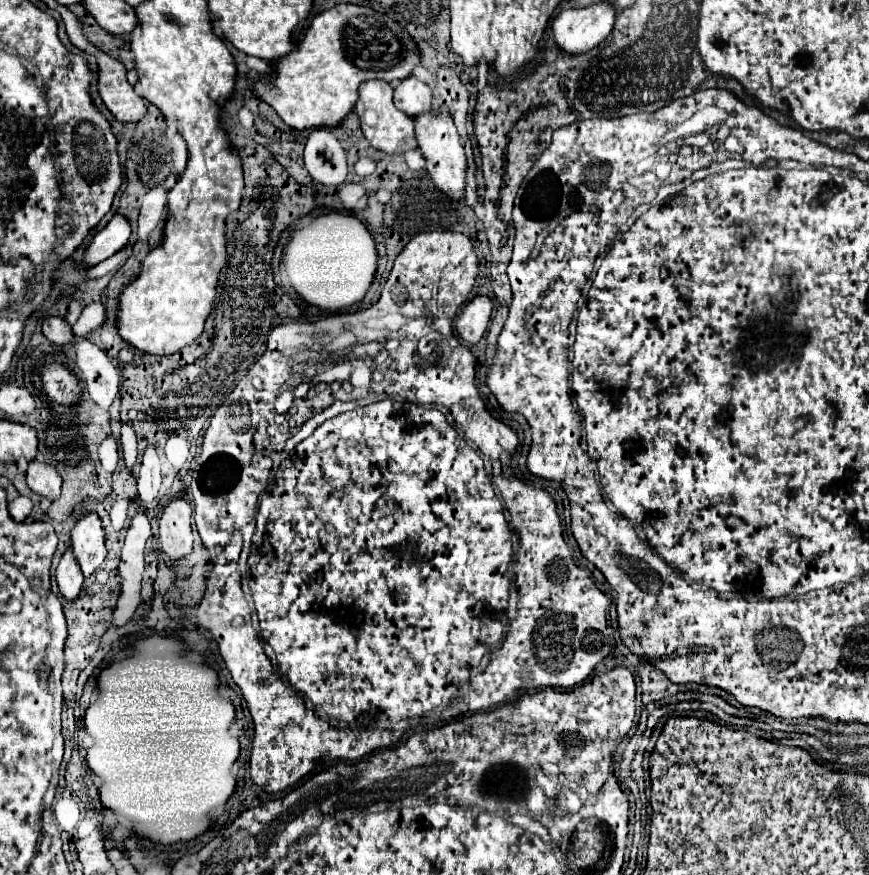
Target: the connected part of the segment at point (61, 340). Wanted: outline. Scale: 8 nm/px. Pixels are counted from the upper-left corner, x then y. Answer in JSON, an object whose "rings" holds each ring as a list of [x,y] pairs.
{"rings":[[[58,316],[46,318],[42,322],[42,332],[50,342],[54,342],[58,346],[68,346],[68,344],[74,342],[74,334],[72,334],[70,324],[66,320],[58,318]]]}

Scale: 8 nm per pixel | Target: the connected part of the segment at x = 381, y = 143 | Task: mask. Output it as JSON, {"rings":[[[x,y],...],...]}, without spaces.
{"rings":[[[370,80],[370,82],[362,84],[360,98],[358,98],[358,104],[356,104],[354,112],[360,116],[362,132],[374,148],[378,148],[386,154],[404,154],[404,152],[410,152],[410,150],[418,148],[416,132],[414,132],[414,120],[394,106],[392,94],[394,94],[394,88],[388,82]]]}

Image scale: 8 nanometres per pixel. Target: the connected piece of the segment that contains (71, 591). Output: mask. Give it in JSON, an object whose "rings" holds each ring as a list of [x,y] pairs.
{"rings":[[[70,548],[66,550],[66,554],[62,556],[62,560],[56,568],[56,582],[58,582],[60,594],[68,602],[78,600],[78,596],[82,592],[82,586],[84,586],[84,576],[82,576],[82,572],[78,572],[78,564],[76,564]]]}

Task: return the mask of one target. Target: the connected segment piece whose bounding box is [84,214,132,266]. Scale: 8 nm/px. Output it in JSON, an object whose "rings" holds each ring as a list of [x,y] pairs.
{"rings":[[[114,214],[112,220],[104,226],[104,230],[100,230],[94,236],[94,240],[88,246],[88,252],[84,256],[84,262],[88,266],[100,264],[102,260],[106,260],[114,252],[118,252],[122,246],[126,246],[130,234],[132,234],[132,228],[130,228],[128,218],[122,214]]]}

